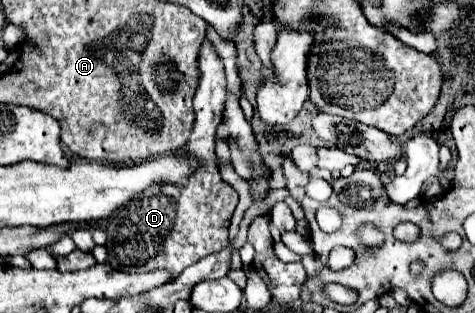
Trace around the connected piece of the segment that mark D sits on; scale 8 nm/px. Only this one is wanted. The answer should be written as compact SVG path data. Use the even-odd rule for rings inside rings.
M208 38L204 40L204 46L200 50L200 72L202 72L200 86L194 96L196 120L186 144L186 156L192 156L198 162L198 168L192 172L186 186L178 186L170 182L150 186L144 192L136 194L136 198L132 198L126 206L118 208L110 216L106 226L106 234L108 234L106 248L108 248L108 264L114 266L116 270L124 270L130 274L166 270L172 274L172 280L174 280L184 268L192 266L200 258L206 258L230 244L230 218L238 204L238 192L220 178L218 158L214 152L214 146L216 146L214 134L216 134L216 126L220 124L220 114L224 112L224 66L220 66L220 58L216 58L216 52L212 50L212 44L208 44Z

